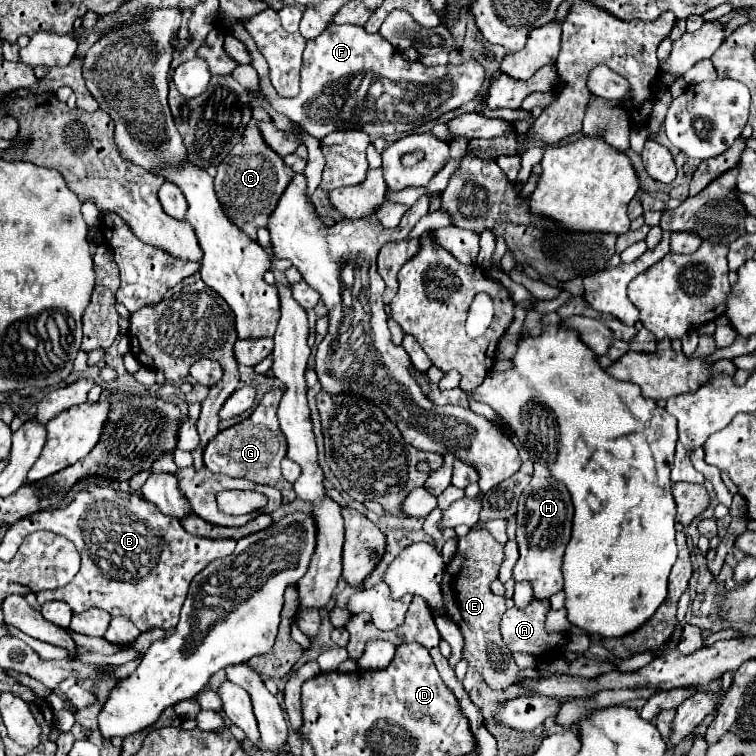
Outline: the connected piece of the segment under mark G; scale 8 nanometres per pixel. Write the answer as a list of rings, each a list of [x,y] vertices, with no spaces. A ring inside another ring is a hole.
[[[271,389],[261,403],[257,405],[257,409],[253,411],[251,417],[247,417],[245,421],[237,423],[231,429],[221,431],[207,447],[205,447],[205,467],[213,473],[223,473],[229,477],[243,477],[249,479],[253,483],[259,485],[269,485],[269,487],[277,487],[285,499],[293,501],[295,499],[295,491],[293,485],[287,483],[279,471],[279,463],[287,453],[287,443],[283,433],[279,431],[279,421],[277,421],[277,405],[279,405],[279,397],[283,395],[281,389]],[[275,439],[279,443],[277,451],[275,451]]]

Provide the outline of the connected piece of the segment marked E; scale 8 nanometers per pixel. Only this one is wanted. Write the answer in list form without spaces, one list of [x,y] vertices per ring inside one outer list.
[[[471,529],[465,537],[459,539],[457,553],[451,563],[445,567],[445,577],[441,583],[445,597],[445,615],[449,615],[461,629],[465,637],[463,657],[473,669],[481,673],[485,683],[493,691],[503,691],[511,685],[523,683],[525,679],[537,681],[537,669],[519,669],[513,661],[511,651],[503,645],[499,621],[505,613],[505,599],[491,593],[489,583],[497,579],[499,565],[503,561],[503,545],[497,543],[485,529]]]

